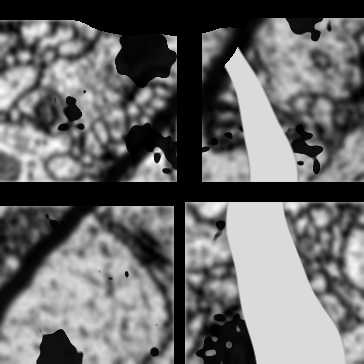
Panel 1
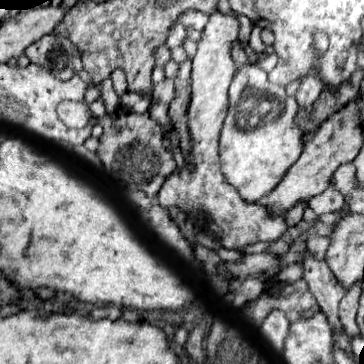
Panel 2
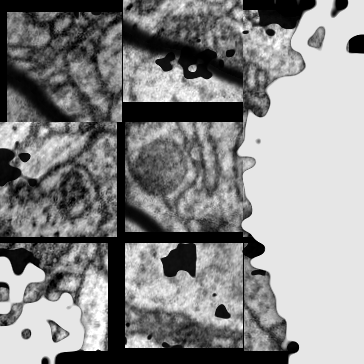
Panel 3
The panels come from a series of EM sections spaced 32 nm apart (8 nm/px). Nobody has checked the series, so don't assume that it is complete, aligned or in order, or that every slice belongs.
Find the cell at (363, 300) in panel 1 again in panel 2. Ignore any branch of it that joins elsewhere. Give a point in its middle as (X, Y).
(330, 293)

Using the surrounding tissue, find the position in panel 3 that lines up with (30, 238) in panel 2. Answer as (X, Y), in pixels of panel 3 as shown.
(142, 264)

